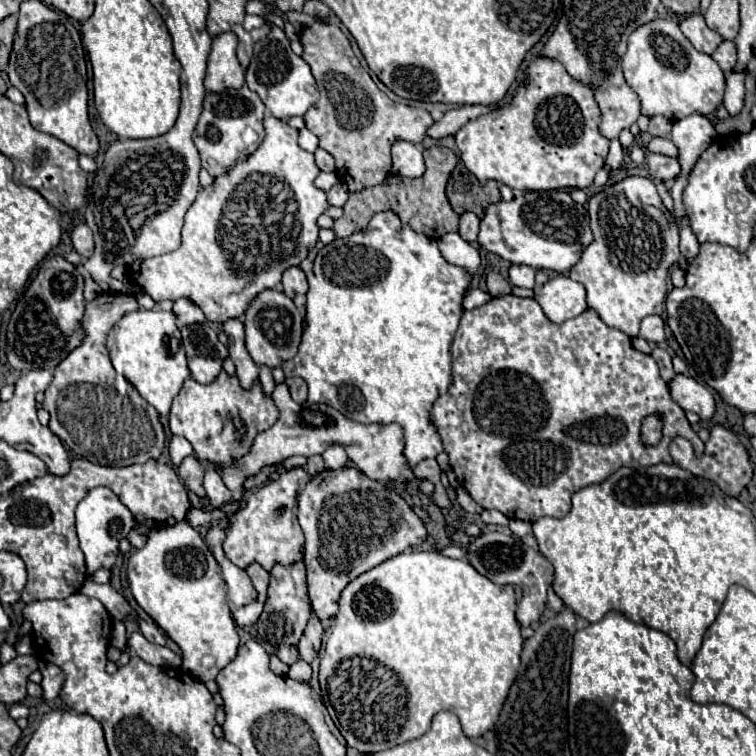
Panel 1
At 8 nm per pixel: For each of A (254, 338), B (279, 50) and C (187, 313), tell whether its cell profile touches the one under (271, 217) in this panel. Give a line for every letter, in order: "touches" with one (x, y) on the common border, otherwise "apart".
A: touches (256, 297)
B: touches (275, 117)
C: touches (194, 303)

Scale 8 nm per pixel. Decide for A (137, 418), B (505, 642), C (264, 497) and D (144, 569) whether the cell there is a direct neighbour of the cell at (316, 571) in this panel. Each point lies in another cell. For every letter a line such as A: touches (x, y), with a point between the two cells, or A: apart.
A: apart
B: touches (366, 571)
C: touches (298, 519)
D: apart

